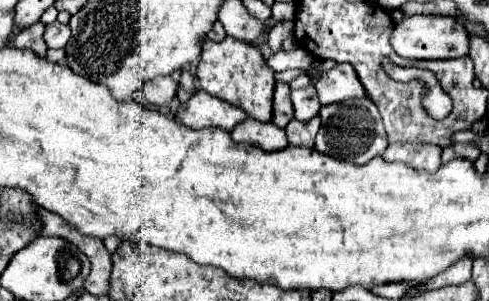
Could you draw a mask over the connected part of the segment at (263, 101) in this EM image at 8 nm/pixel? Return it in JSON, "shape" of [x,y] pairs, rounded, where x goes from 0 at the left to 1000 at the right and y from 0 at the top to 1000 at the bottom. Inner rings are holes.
{"shape":[[[460,120],[452,140],[419,126],[411,206],[403,219],[403,259],[407,259],[411,292],[427,306],[431,319],[472,339],[476,352],[489,352],[521,399],[534,399],[534,405],[554,399],[562,233],[546,219],[542,186],[521,146],[476,133],[472,120]]]}

